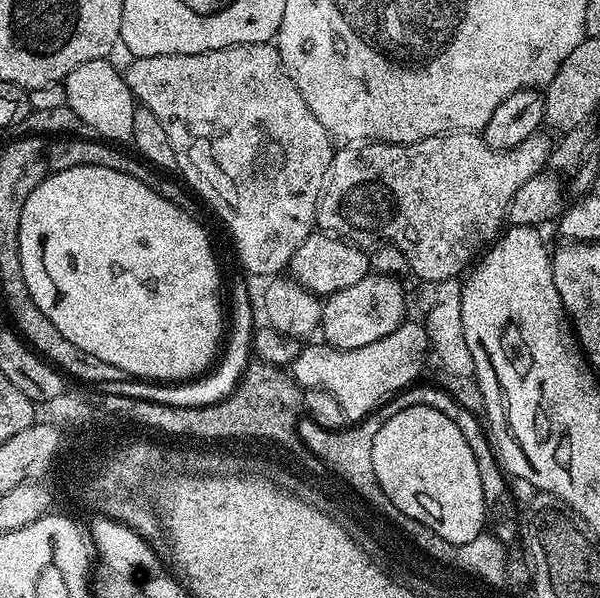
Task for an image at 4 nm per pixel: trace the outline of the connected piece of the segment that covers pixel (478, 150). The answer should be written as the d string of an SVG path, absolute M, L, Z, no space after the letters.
M451 130L444 134L433 134L419 142L408 142L405 144L400 142L355 142L343 145L341 148L335 149L332 160L328 164L328 172L324 176L322 192L318 196L317 229L335 236L345 235L347 233L345 231L347 218L356 229L363 230L366 234L371 234L374 240L390 242L396 248L400 248L400 252L404 252L404 256L408 256L413 277L423 278L424 281L430 282L429 284L437 284L449 278L458 278L465 275L471 263L499 237L500 231L504 226L506 206L512 200L512 196L516 196L516 191L527 180L532 180L532 176L543 173L547 169L552 145L552 138L549 138L549 136L551 137L546 132L533 134L528 136L528 140L524 140L524 144L516 144L516 148L511 150L493 150L488 148L488 144L482 139L481 133L473 130Z

